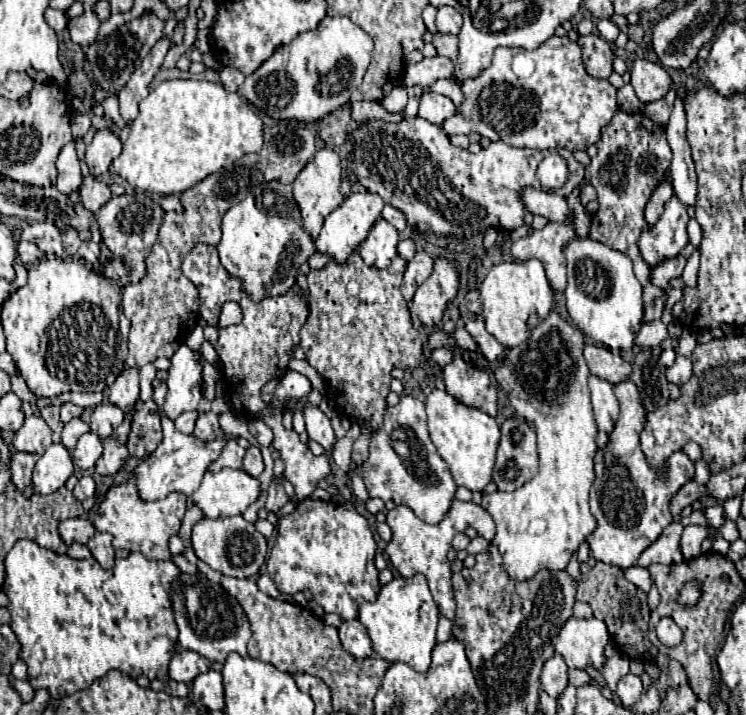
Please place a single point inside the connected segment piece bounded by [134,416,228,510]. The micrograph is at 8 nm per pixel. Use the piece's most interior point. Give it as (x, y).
(178, 465)

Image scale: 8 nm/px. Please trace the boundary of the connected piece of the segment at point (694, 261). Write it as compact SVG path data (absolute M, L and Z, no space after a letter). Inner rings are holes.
M692 252L692 256L688 258L686 262L686 268L682 272L682 280L684 280L684 286L690 286L694 288L696 282L698 282L698 252Z

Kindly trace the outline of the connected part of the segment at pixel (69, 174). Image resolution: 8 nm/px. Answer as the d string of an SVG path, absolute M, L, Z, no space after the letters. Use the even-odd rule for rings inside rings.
M74 142L66 144L56 160L56 168L58 168L58 182L56 188L62 194L70 194L70 192L78 192L82 188L82 172L80 172L80 160L76 156L74 150Z

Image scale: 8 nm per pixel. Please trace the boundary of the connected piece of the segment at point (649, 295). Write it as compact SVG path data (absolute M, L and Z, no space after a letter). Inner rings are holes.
M648 284L644 288L644 322L658 320L662 316L664 302L666 302L666 292L662 288Z

